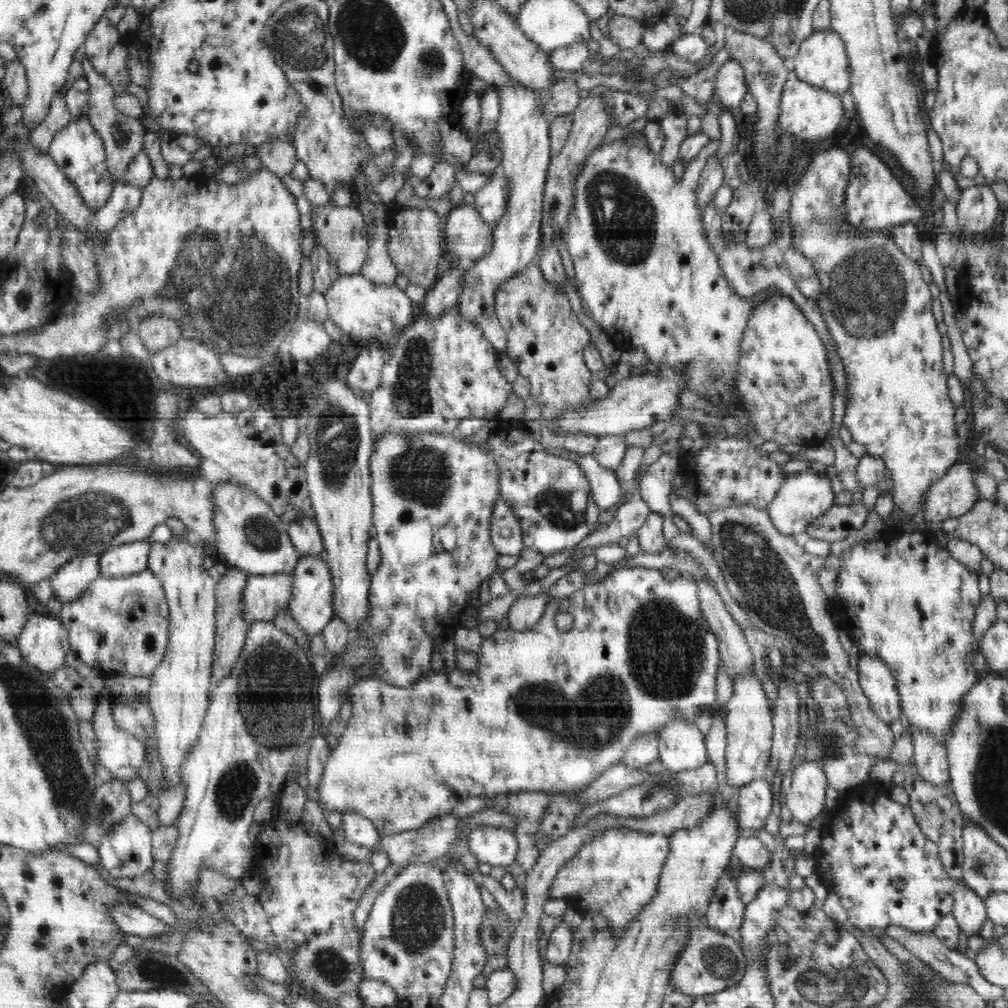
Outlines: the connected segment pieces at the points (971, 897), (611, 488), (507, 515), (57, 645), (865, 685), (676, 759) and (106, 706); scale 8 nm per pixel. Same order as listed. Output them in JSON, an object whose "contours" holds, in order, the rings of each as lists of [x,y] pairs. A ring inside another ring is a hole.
{"contours":[[[[964,879],[955,880],[953,890],[953,915],[960,930],[968,936],[980,936],[980,929],[986,922],[985,900],[976,891],[964,885]]],[[[592,454],[580,455],[576,463],[582,467],[591,488],[593,502],[601,510],[612,508],[622,500],[622,485],[616,477],[616,471],[603,467]]],[[[502,499],[496,500],[492,510],[490,540],[500,556],[518,555],[524,546],[519,520],[514,516],[511,506]]],[[[30,611],[16,648],[34,668],[52,674],[66,663],[71,651],[68,633],[59,617]]],[[[861,652],[859,659],[859,683],[868,697],[871,709],[885,724],[892,724],[902,713],[901,698],[892,670],[876,656],[867,656]]],[[[674,720],[659,732],[659,760],[672,773],[695,769],[709,761],[705,735],[686,720]]],[[[101,694],[97,701],[91,723],[98,742],[98,763],[118,781],[141,780],[139,768],[146,753],[144,742],[116,727],[108,694]]]]}

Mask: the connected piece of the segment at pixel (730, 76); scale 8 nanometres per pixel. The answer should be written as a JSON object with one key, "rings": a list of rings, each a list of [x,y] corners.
{"rings":[[[728,58],[718,69],[715,85],[716,93],[720,97],[720,106],[725,110],[736,112],[748,94],[742,65]]]}

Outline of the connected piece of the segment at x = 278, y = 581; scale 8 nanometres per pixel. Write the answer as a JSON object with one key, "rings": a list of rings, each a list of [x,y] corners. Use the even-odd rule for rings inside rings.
{"rings":[[[250,573],[246,588],[244,588],[244,597],[242,597],[242,605],[244,605],[244,620],[248,624],[257,621],[270,622],[274,616],[278,616],[280,610],[288,610],[290,606],[290,598],[292,598],[292,588],[294,588],[294,574],[268,575],[259,576]]]}

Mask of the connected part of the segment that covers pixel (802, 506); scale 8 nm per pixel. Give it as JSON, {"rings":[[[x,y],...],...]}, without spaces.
{"rings":[[[808,469],[789,475],[766,509],[775,529],[783,535],[794,537],[800,532],[806,532],[814,519],[830,510],[834,504],[834,495],[830,479],[825,474]]]}

